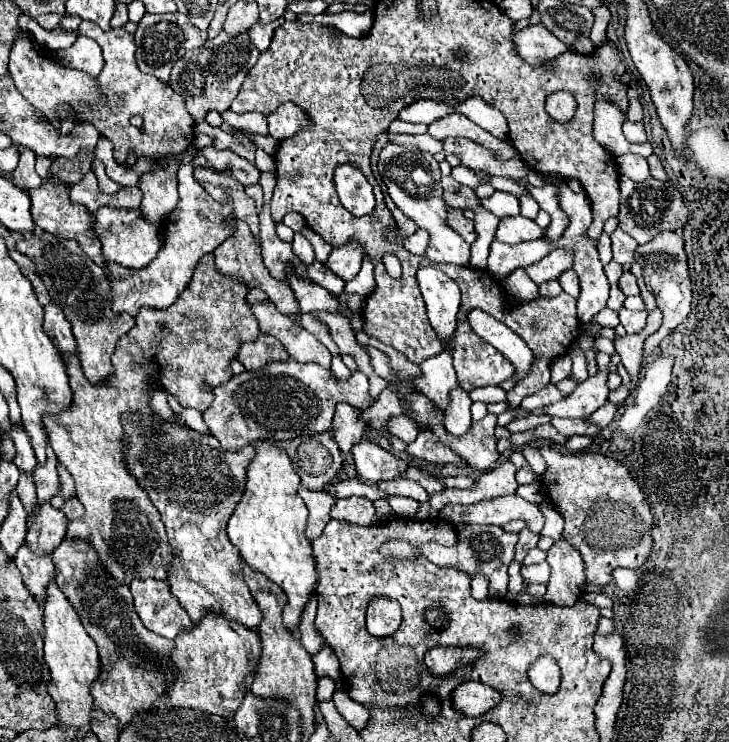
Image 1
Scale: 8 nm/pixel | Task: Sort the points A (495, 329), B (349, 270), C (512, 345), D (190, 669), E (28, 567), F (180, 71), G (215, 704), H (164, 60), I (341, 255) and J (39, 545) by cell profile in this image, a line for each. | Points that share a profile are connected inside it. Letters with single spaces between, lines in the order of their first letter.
A C
B I
D G
E
F
H
J

